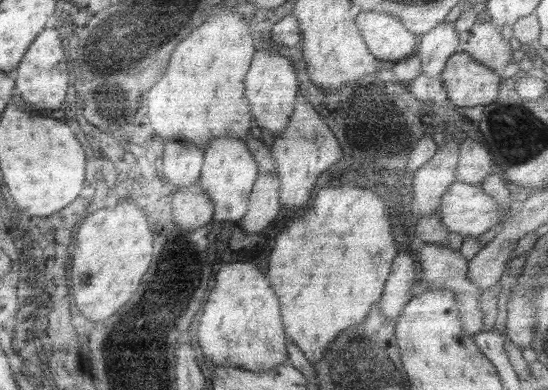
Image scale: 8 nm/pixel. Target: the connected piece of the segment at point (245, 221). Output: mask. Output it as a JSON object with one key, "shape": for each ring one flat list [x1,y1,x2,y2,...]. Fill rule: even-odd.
{"shape":[[258,174,248,194,246,213,236,223,247,234,261,232,280,210,276,174]]}

